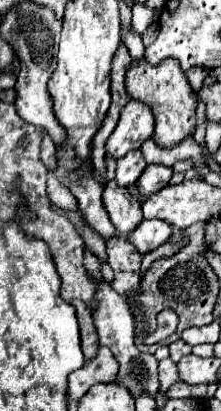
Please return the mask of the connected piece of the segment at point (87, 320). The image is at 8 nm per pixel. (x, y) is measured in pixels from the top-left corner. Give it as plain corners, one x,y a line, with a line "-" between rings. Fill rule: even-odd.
71,302
77,308
77,318
79,318
79,330
81,330
81,348
85,354
85,362
91,362
97,356
99,350
99,338
97,330
93,324
93,314
83,306
83,302

